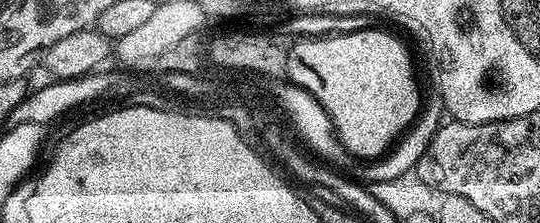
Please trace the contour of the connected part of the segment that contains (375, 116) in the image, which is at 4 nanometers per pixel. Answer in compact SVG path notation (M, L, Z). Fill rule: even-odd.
M376 27L357 30L355 33L337 33L328 36L308 36L306 39L296 40L295 46L287 49L287 70L286 76L290 84L298 85L299 88L309 91L317 99L317 103L323 109L324 113L329 115L331 125L335 128L335 134L343 144L344 149L352 158L365 157L361 159L379 159L384 156L399 141L401 135L407 133L409 126L419 116L421 108L421 93L419 95L419 85L415 82L415 69L411 66L411 57L407 54L407 49L391 33L382 33Z

